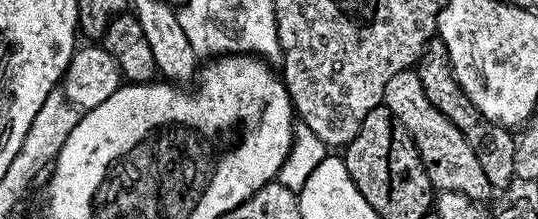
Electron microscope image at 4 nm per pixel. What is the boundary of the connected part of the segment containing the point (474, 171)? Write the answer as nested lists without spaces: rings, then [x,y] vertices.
[[[413,68],[403,70],[387,82],[384,107],[399,118],[399,122],[413,137],[413,144],[419,150],[423,166],[427,170],[427,178],[433,183],[437,192],[458,192],[467,194],[467,198],[478,202],[485,202],[489,195],[494,195],[494,188],[483,175],[483,166],[479,166],[479,158],[475,158],[475,150],[467,146],[467,138],[459,134],[459,126],[439,114],[435,106],[431,106],[427,94],[423,94],[423,86],[419,82],[419,74]]]

